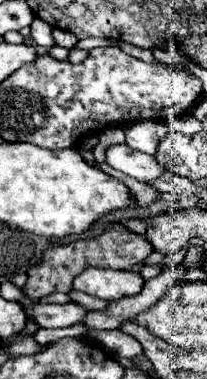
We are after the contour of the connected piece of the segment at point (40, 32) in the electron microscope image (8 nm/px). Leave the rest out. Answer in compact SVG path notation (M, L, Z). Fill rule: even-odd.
M35 17L33 23L31 23L31 37L35 39L35 43L39 43L43 47L53 47L55 43L53 43L53 37L51 37L51 29L53 27L49 23Z

